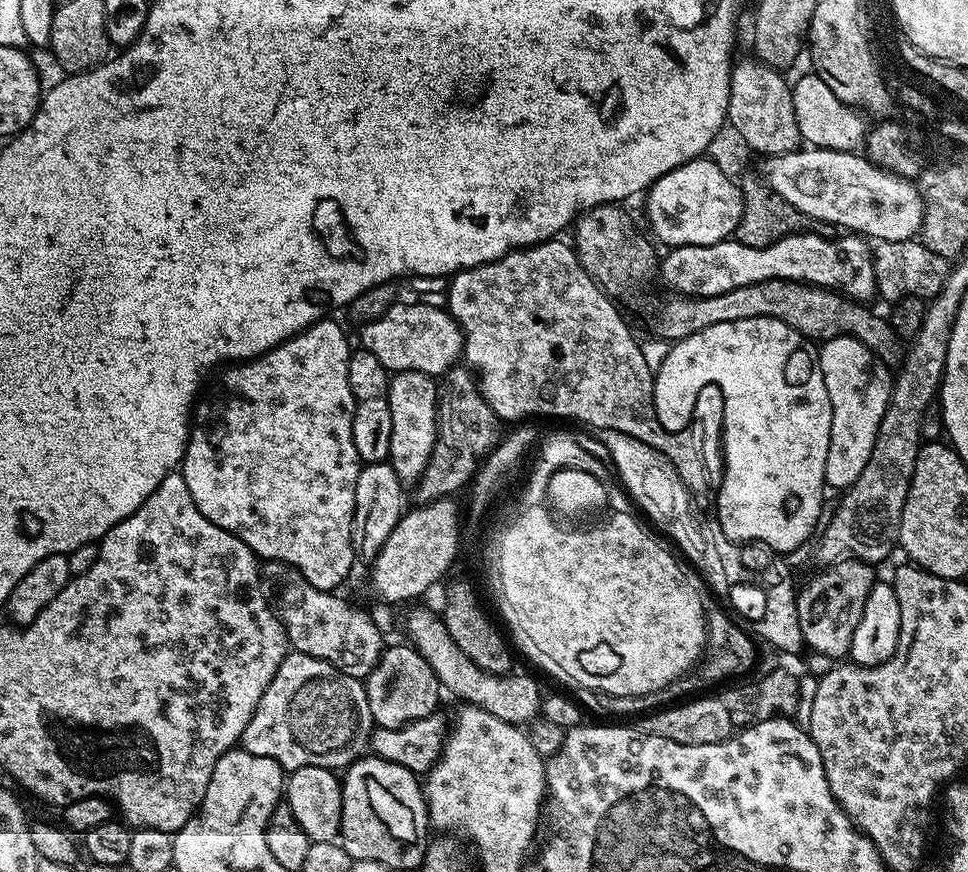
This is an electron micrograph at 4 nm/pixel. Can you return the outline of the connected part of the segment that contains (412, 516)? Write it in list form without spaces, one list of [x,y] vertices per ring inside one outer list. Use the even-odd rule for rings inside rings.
[[[445,498],[416,506],[420,508],[409,507],[398,526],[394,526],[394,534],[386,538],[386,546],[370,564],[372,588],[383,603],[399,606],[403,600],[416,600],[451,570],[460,548],[460,512],[456,502]]]

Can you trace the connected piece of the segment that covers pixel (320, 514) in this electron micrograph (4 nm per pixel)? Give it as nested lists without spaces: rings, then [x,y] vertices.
[[[321,318],[315,324],[304,329],[299,336],[291,336],[269,352],[263,352],[254,360],[233,363],[225,367],[220,377],[209,383],[208,397],[197,399],[194,405],[188,445],[184,451],[182,461],[182,475],[187,488],[190,489],[190,498],[194,498],[194,506],[198,506],[200,513],[214,526],[222,526],[230,534],[234,534],[246,546],[250,546],[257,557],[268,562],[287,564],[289,569],[303,574],[304,578],[323,592],[339,589],[339,584],[352,572],[352,564],[357,563],[356,551],[352,548],[352,519],[354,518],[354,494],[358,474],[362,461],[358,454],[358,446],[354,446],[354,410],[356,399],[350,390],[350,374],[348,363],[352,357],[353,349],[348,348],[348,336],[340,324],[335,324],[329,318]]]

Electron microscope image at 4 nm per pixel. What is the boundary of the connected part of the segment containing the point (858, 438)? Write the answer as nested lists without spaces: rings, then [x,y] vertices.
[[[836,336],[833,340],[823,341],[818,348],[818,359],[822,378],[826,382],[826,394],[830,394],[830,406],[832,407],[830,450],[826,458],[824,483],[829,489],[846,490],[856,481],[858,474],[862,474],[866,462],[870,462],[870,454],[874,454],[878,426],[882,426],[882,418],[888,409],[894,376],[889,365],[882,363],[857,336]]]

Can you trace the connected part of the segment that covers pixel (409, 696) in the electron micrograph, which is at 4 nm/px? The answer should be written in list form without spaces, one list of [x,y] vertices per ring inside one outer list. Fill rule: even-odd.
[[[411,643],[385,647],[380,661],[364,680],[364,689],[370,702],[370,714],[376,728],[401,728],[403,724],[426,718],[437,711],[442,697],[440,679],[430,670],[430,662]]]

